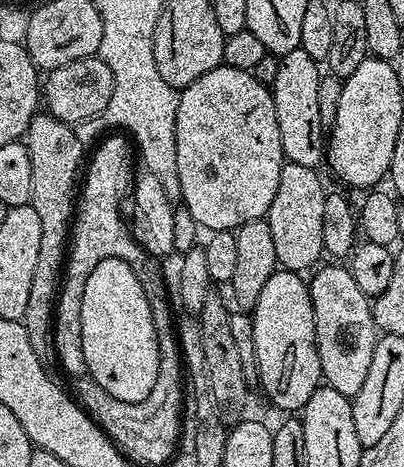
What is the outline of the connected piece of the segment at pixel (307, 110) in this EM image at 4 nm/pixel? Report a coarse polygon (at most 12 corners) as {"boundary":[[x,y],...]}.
{"boundary":[[280,55],[271,84],[285,161],[320,167],[316,60]]}

